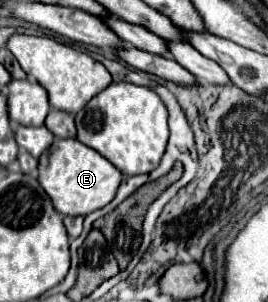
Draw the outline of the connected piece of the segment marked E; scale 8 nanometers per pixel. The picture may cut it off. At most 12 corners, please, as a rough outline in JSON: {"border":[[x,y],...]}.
{"border":[[75,138],[39,158],[39,184],[63,216],[113,200],[123,174]]}

